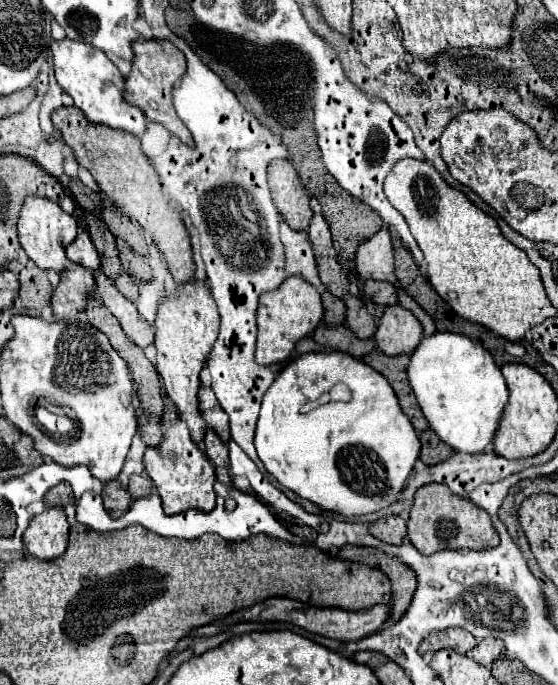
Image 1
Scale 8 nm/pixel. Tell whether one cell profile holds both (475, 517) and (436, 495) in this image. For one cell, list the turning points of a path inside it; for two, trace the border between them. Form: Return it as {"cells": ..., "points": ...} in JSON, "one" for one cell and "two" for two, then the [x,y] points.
{"cells":"one","points":[[455,512]]}

